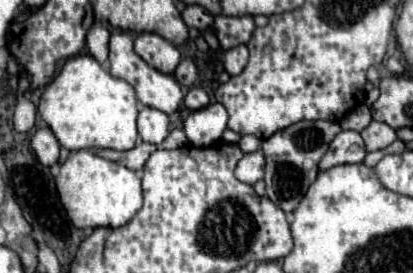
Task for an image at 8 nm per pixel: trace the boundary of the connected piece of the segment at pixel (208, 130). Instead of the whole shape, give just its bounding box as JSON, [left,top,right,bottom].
[184,102,228,146]

